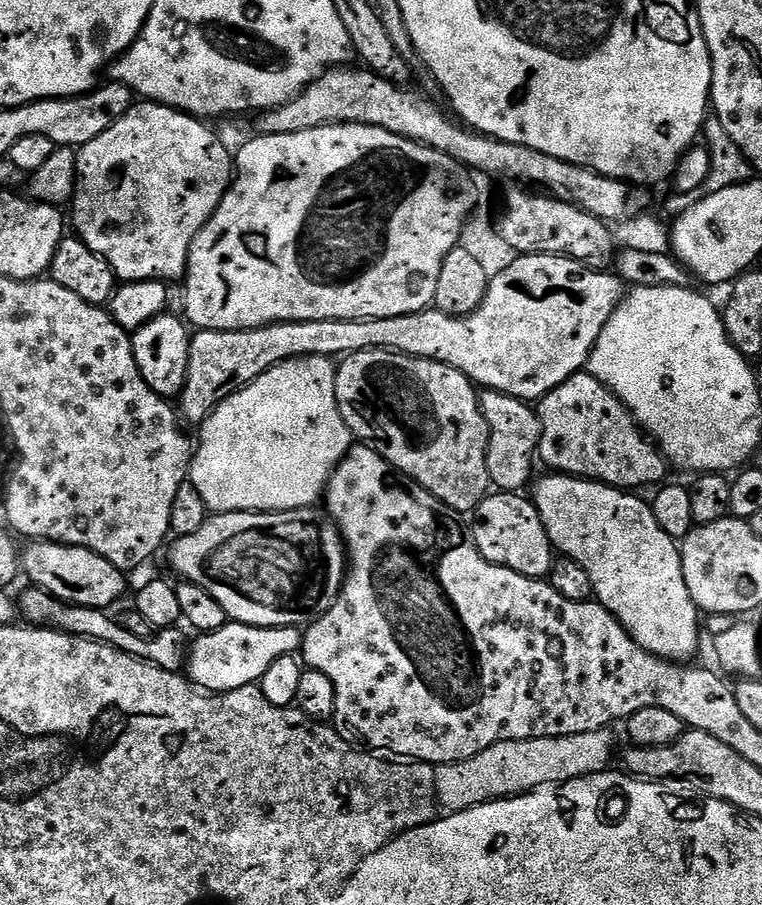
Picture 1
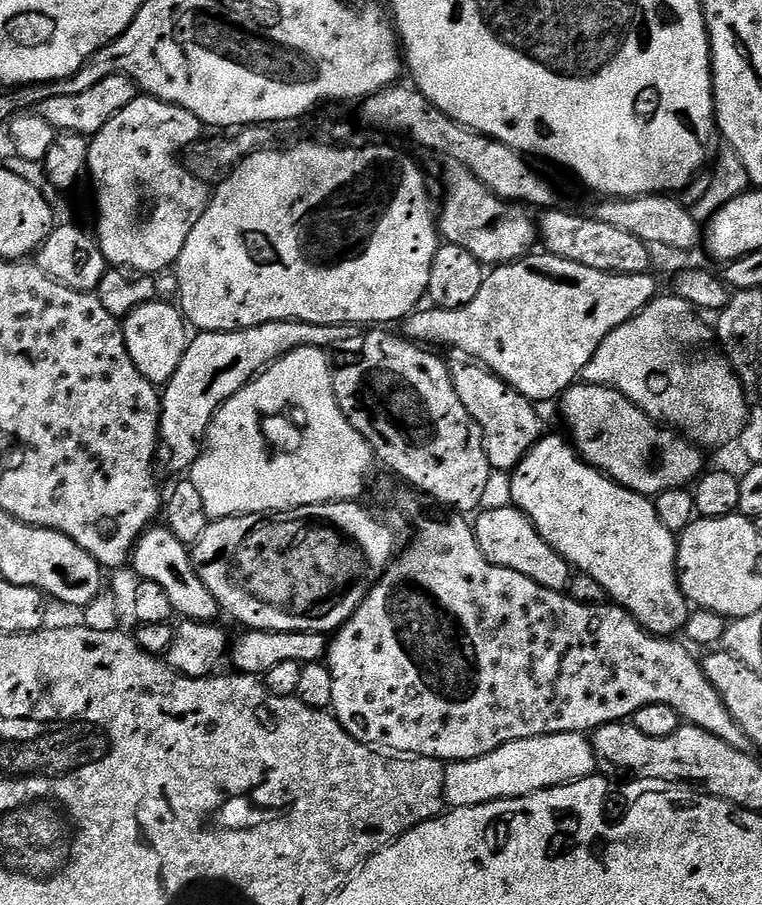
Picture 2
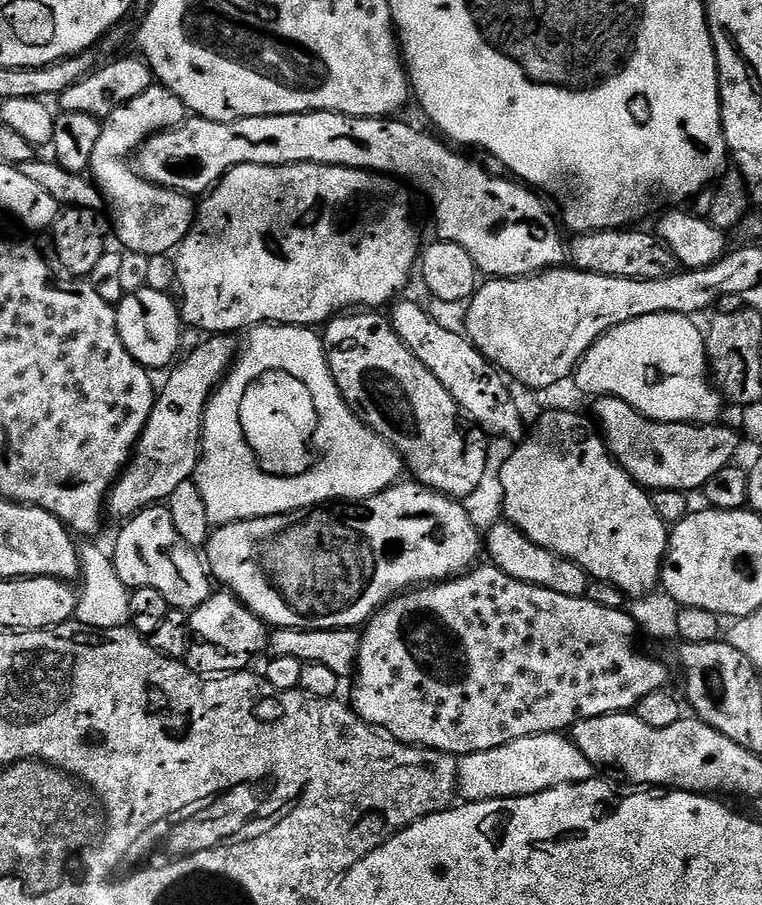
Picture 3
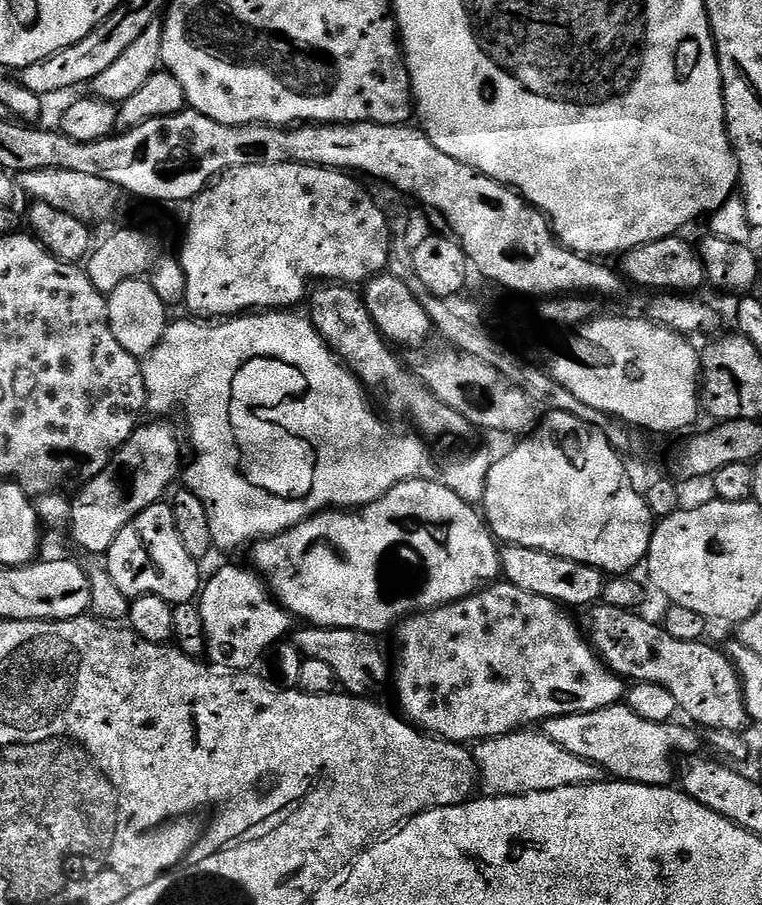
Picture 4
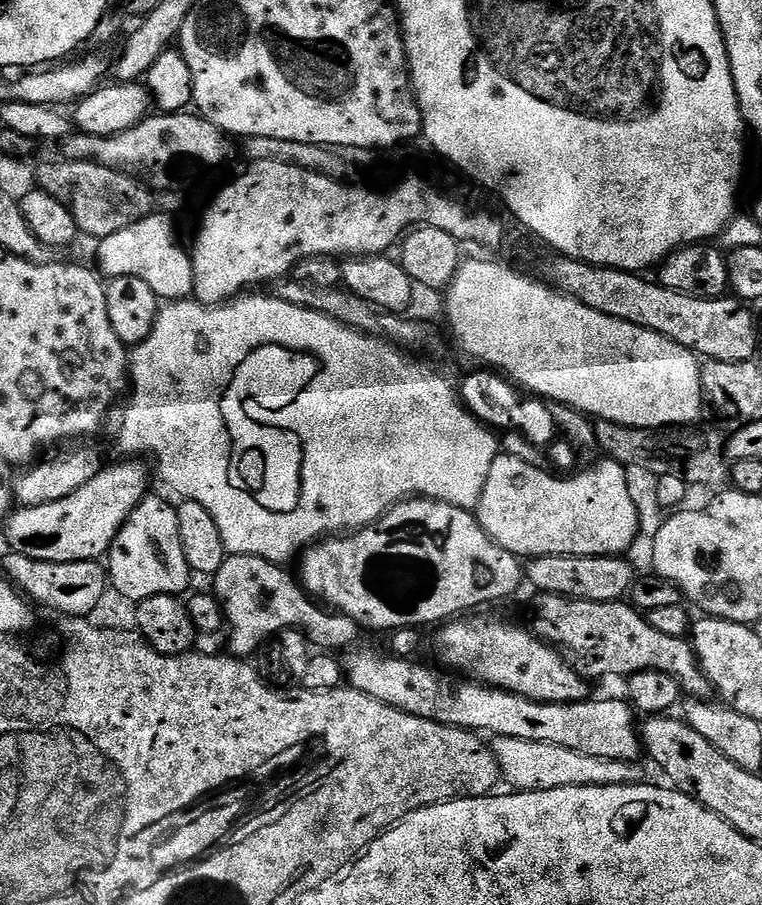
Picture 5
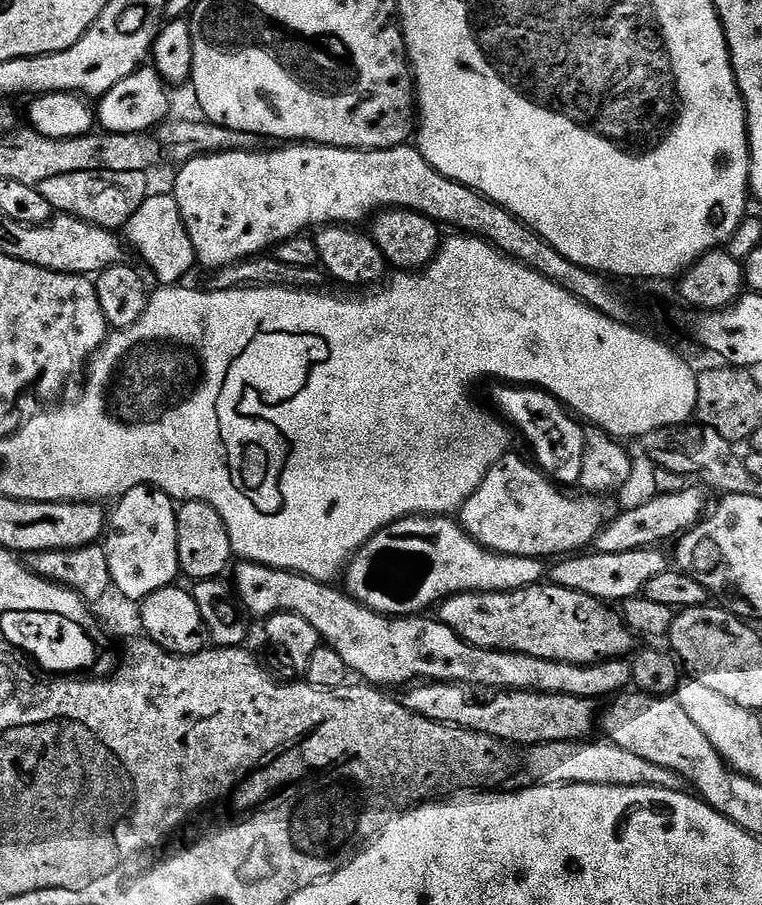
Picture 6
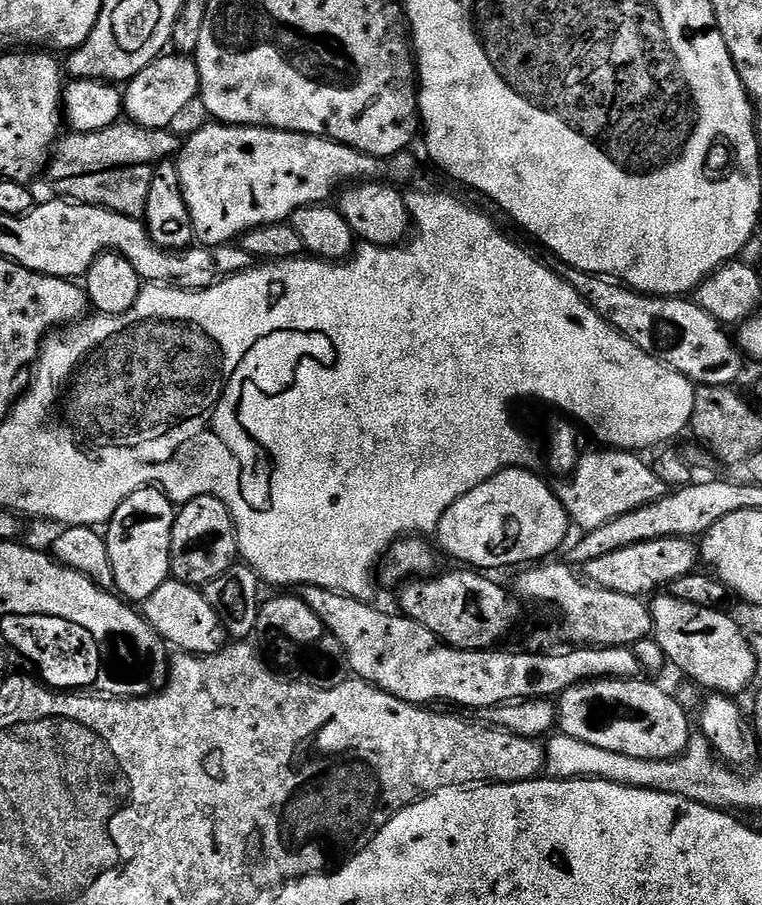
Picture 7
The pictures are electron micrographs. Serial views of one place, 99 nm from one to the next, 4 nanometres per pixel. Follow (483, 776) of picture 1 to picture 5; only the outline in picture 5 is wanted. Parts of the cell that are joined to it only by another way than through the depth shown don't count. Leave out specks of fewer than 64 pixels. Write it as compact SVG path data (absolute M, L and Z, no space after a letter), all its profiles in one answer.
M495 737L490 744L500 767L501 777L522 792L541 792L555 788L586 788L602 784L639 784L645 779L644 772L636 762L607 760L578 754L562 746L546 742L530 742L526 738Z

